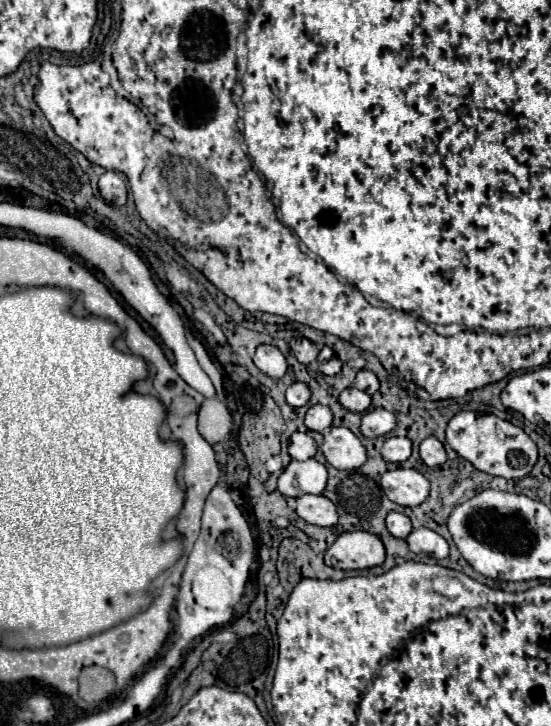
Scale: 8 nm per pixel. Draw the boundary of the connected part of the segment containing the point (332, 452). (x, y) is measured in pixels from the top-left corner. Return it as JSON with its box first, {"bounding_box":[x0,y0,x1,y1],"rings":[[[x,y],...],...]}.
{"bounding_box":[322,428,366,470],"rings":[[[332,428],[322,442],[326,460],[338,470],[356,470],[366,462],[366,448],[348,428]]]}

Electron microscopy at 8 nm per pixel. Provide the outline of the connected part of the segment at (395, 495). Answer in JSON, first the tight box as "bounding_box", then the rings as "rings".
{"bounding_box":[380,468,430,506],"rings":[[[394,468],[383,474],[380,486],[398,506],[418,506],[428,498],[430,482],[414,468]]]}

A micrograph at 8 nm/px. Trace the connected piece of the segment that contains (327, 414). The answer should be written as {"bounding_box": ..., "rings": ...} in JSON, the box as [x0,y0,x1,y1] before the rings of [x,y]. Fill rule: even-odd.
{"bounding_box":[306,404,332,432],"rings":[[[316,404],[316,406],[310,406],[308,412],[306,412],[306,428],[308,430],[314,430],[314,432],[328,432],[332,428],[332,412],[328,406],[322,406],[322,404]]]}

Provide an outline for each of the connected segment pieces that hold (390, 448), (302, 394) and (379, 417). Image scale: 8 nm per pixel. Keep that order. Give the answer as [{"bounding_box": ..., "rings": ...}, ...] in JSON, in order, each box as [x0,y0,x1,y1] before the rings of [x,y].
[{"bounding_box":[382,436,412,464],"rings":[[[390,436],[382,446],[382,458],[392,464],[406,462],[410,454],[412,454],[412,442],[402,436]]]},{"bounding_box":[286,382,310,408],"rings":[[[294,382],[288,390],[286,390],[286,402],[292,408],[300,408],[306,406],[310,400],[310,388],[304,382]]]},{"bounding_box":[360,408,396,438],"rings":[[[374,408],[362,414],[360,432],[366,438],[378,438],[378,436],[386,436],[388,432],[392,432],[394,426],[396,426],[396,416],[392,412],[384,408]]]}]

